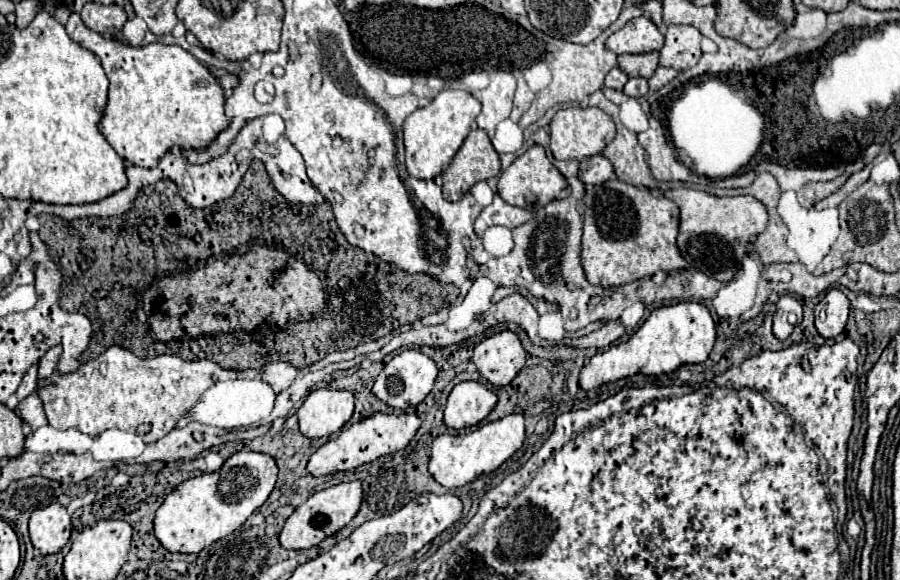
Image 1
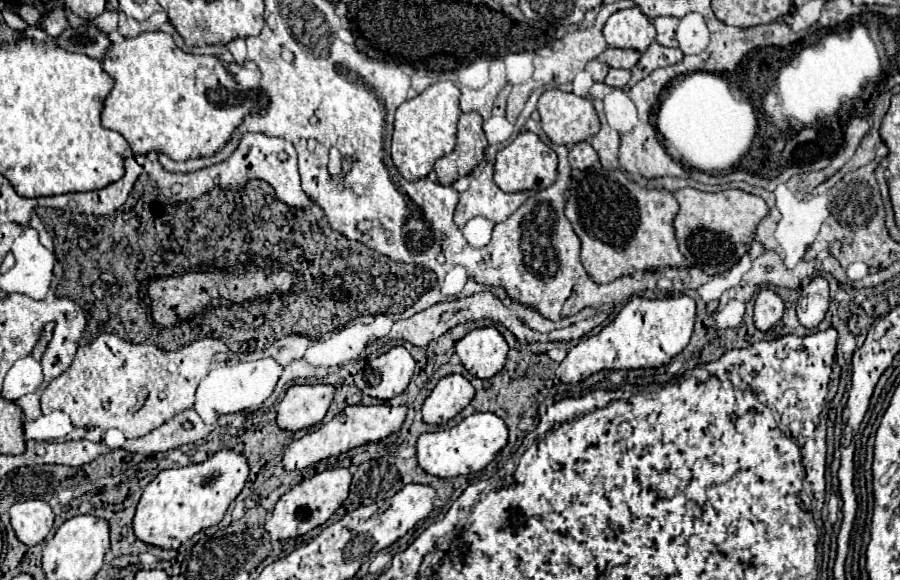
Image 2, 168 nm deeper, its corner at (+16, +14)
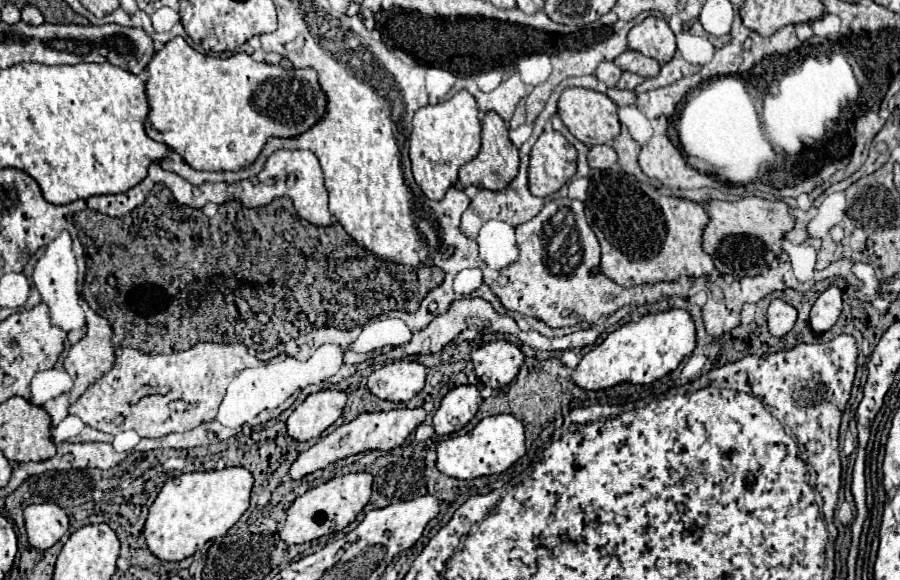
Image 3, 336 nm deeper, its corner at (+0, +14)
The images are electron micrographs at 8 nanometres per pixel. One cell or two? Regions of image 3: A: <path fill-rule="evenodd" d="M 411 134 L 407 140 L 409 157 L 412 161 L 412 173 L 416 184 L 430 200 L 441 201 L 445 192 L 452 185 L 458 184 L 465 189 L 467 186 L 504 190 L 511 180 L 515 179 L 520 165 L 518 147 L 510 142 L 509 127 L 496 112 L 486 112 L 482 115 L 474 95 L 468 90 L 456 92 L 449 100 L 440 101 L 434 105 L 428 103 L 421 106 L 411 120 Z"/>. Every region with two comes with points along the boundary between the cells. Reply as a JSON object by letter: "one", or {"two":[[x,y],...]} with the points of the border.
{"A":{"two":[[481,115],[479,117],[480,143],[477,154],[458,170],[457,183]]}}

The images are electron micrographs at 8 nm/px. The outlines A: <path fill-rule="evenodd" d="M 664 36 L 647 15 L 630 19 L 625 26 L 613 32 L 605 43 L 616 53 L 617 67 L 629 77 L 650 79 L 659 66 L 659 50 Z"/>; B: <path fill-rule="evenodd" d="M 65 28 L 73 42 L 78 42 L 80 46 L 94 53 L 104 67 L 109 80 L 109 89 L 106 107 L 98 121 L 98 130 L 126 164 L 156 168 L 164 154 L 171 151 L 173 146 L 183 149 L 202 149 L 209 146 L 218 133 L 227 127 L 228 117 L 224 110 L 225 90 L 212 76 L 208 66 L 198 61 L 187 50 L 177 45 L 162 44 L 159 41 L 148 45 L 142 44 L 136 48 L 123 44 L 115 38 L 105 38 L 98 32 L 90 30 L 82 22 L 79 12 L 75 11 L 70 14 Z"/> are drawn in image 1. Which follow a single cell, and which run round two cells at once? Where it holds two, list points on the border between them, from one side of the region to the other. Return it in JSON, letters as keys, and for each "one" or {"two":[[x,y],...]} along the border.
{"A":{"two":[[658,51],[619,53],[617,55]]},"B":"one"}

